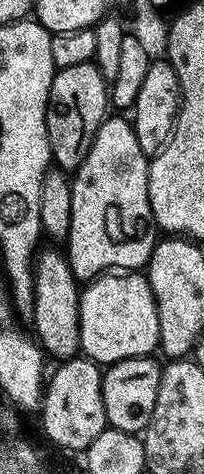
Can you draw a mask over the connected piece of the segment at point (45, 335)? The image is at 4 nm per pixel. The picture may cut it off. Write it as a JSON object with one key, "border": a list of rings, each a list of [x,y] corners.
{"border":[[[43,248],[41,252],[37,254],[36,257],[36,272],[34,274],[34,307],[33,307],[33,315],[31,317],[32,324],[36,331],[34,330],[35,338],[38,343],[41,345],[43,350],[50,356],[50,354],[54,357],[53,360],[63,361],[70,360],[71,358],[77,356],[79,351],[81,350],[81,345],[79,343],[80,339],[80,329],[79,329],[79,296],[80,296],[80,282],[77,277],[75,277],[74,272],[72,271],[72,267],[70,266],[70,258],[66,256],[65,252],[61,248],[58,249],[46,249]]]}

